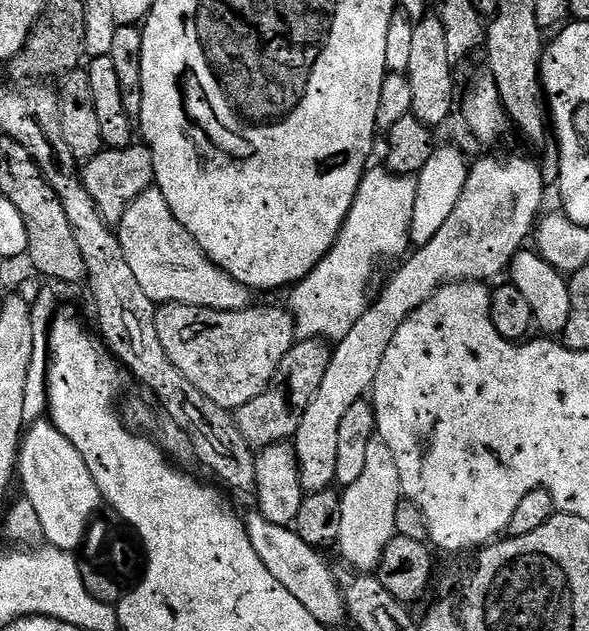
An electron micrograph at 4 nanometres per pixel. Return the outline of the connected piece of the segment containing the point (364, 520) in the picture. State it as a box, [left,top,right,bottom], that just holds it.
[336,439,403,574]

